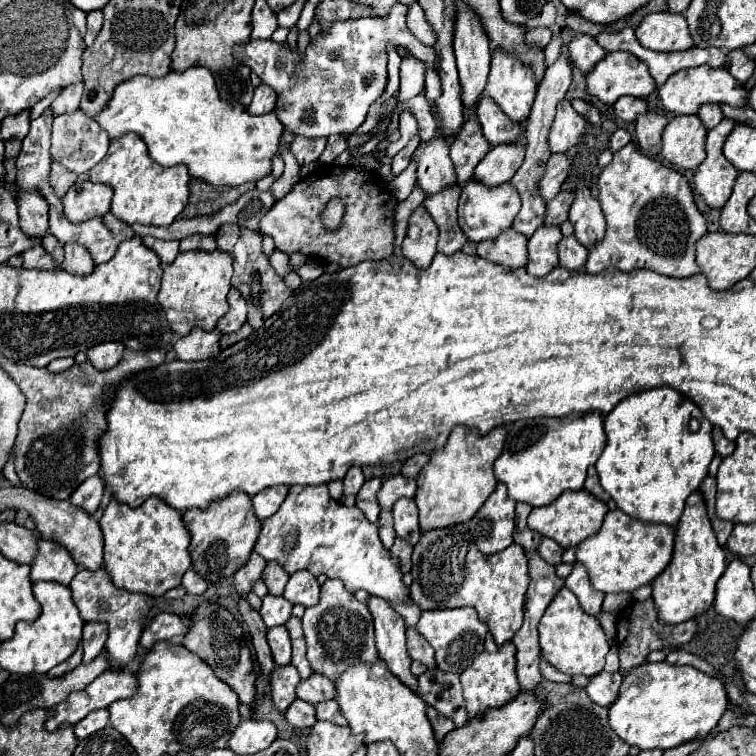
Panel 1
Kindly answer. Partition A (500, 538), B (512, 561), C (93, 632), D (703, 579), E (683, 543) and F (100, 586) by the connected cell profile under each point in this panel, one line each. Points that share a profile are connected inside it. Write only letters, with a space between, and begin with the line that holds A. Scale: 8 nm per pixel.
A
B
C
D E
F

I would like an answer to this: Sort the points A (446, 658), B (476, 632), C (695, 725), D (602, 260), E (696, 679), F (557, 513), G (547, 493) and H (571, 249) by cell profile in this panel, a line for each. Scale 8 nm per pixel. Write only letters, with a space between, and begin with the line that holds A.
A B
C E
D
F
G
H

